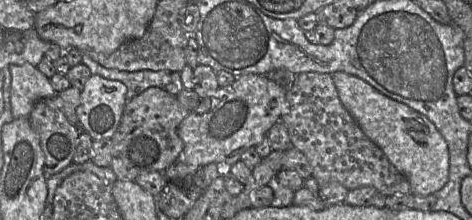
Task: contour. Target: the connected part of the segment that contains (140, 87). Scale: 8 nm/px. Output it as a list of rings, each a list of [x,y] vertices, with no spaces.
[[[83,53],[82,56],[82,63],[91,70],[92,74],[98,74],[105,78],[118,80],[124,83],[127,87],[127,102],[150,87],[159,87],[164,89],[166,85],[171,82],[171,72],[162,70],[129,72],[111,69],[99,64],[85,53]]]

